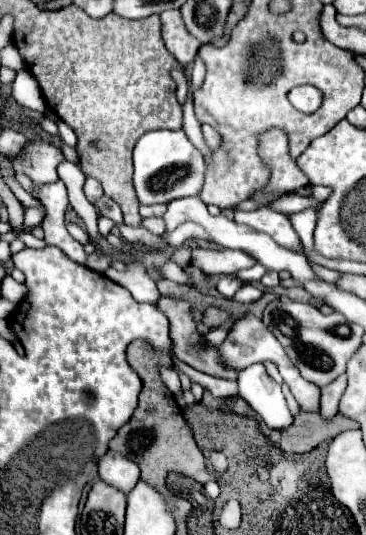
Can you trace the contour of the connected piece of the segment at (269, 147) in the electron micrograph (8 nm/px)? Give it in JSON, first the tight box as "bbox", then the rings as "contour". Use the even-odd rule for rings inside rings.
{"bbox":[251,128,309,206],"contour":[[[273,128],[261,134],[257,150],[259,158],[265,160],[265,166],[271,170],[269,182],[263,188],[255,190],[251,196],[251,200],[255,200],[259,206],[267,206],[273,200],[309,184],[309,180],[289,154],[289,138],[283,130]]]}

